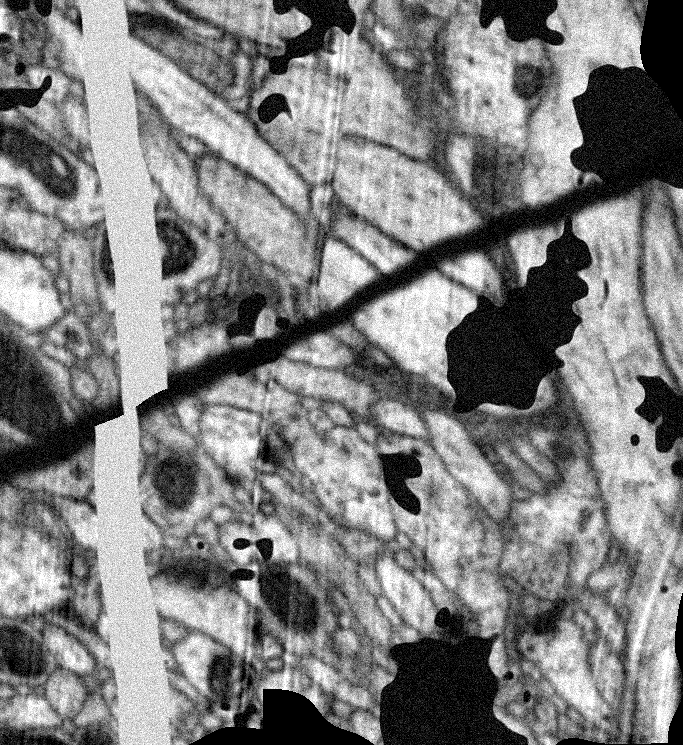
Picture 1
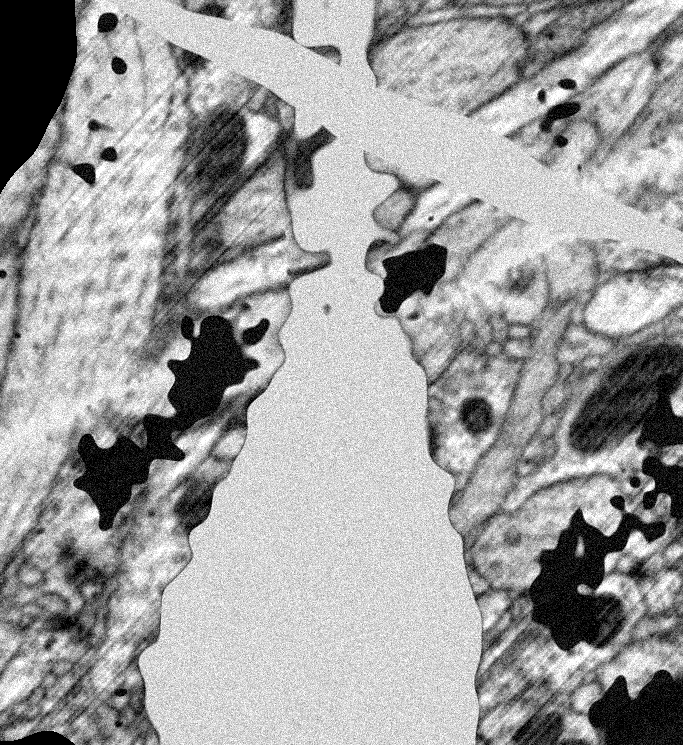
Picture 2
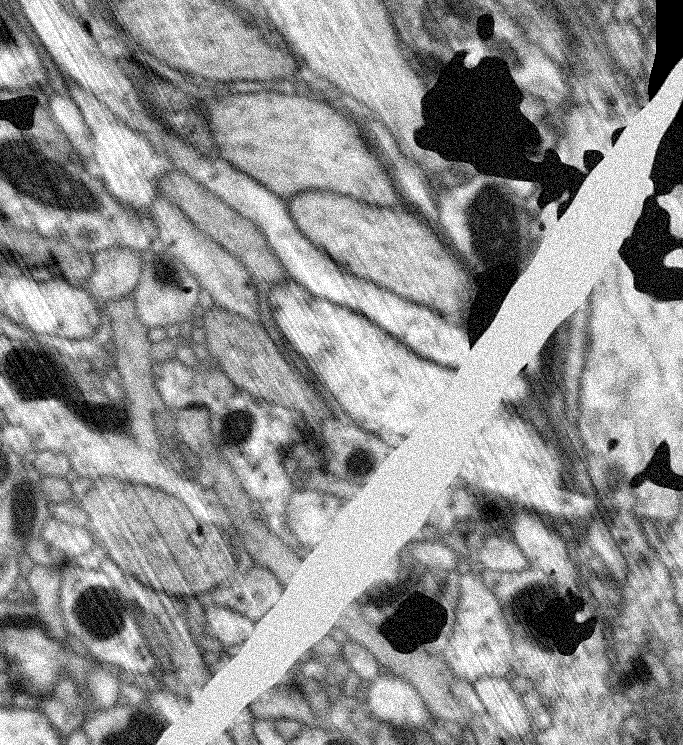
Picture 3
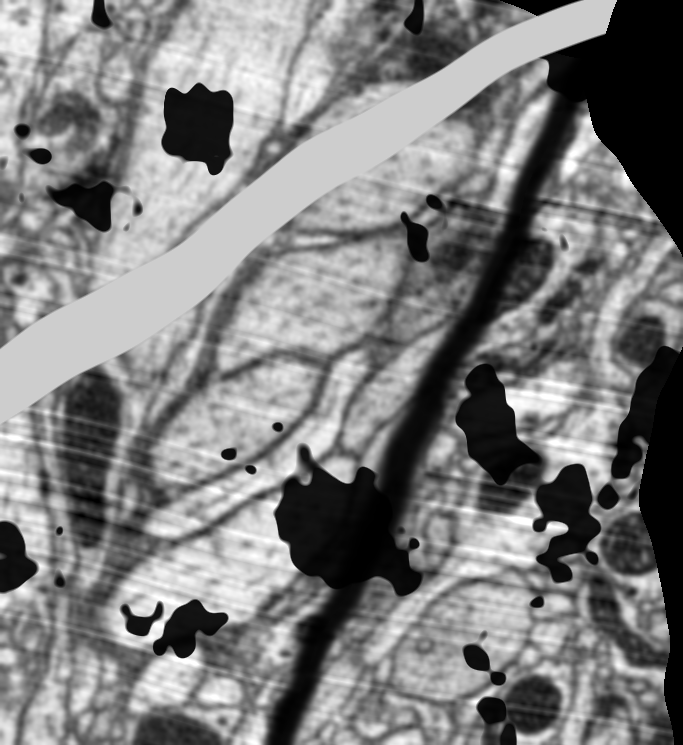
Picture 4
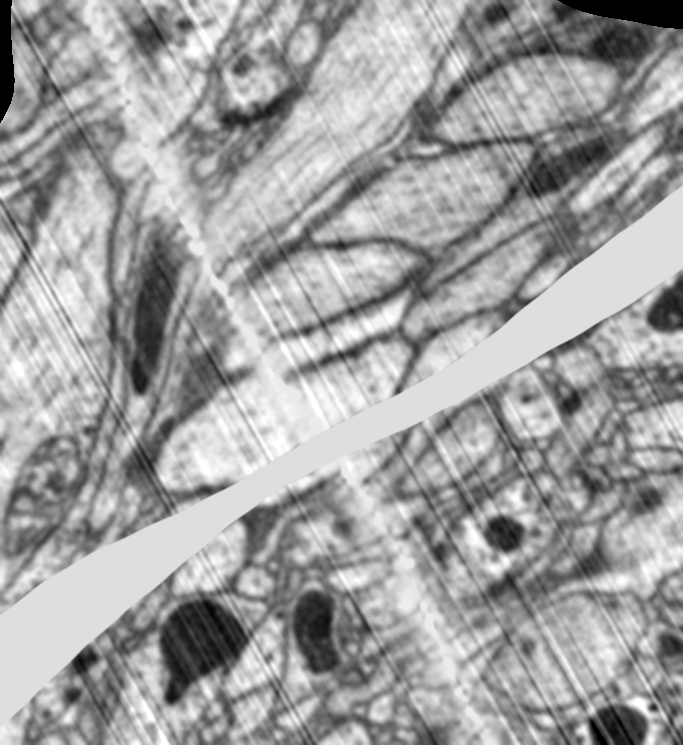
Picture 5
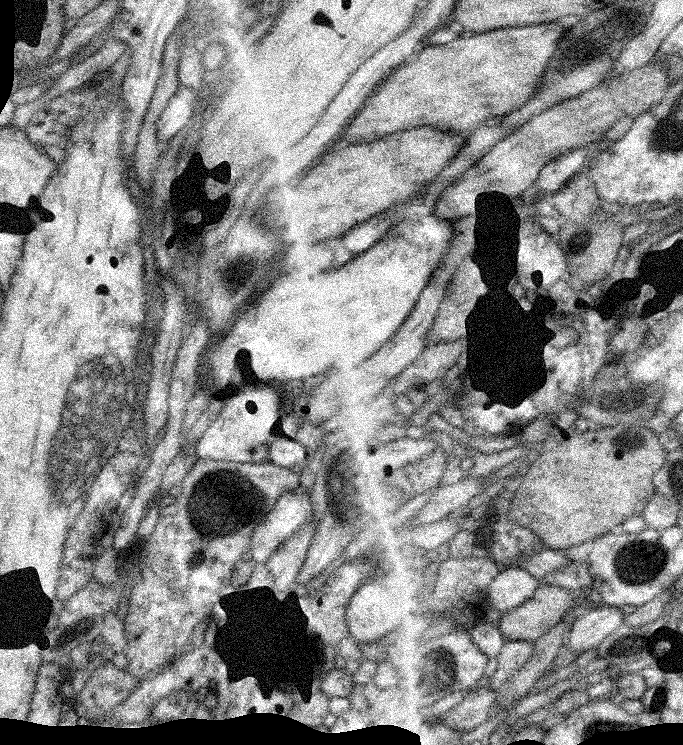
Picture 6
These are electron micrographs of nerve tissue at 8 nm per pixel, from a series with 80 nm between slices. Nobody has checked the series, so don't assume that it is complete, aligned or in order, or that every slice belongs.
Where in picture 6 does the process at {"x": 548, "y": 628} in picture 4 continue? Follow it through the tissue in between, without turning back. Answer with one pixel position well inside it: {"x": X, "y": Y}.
{"x": 662, "y": 512}

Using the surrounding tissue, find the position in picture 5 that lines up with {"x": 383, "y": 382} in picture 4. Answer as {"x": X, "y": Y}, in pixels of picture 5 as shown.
{"x": 452, "y": 286}

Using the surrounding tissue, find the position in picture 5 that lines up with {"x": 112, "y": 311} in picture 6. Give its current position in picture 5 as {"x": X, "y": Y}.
{"x": 74, "y": 399}

